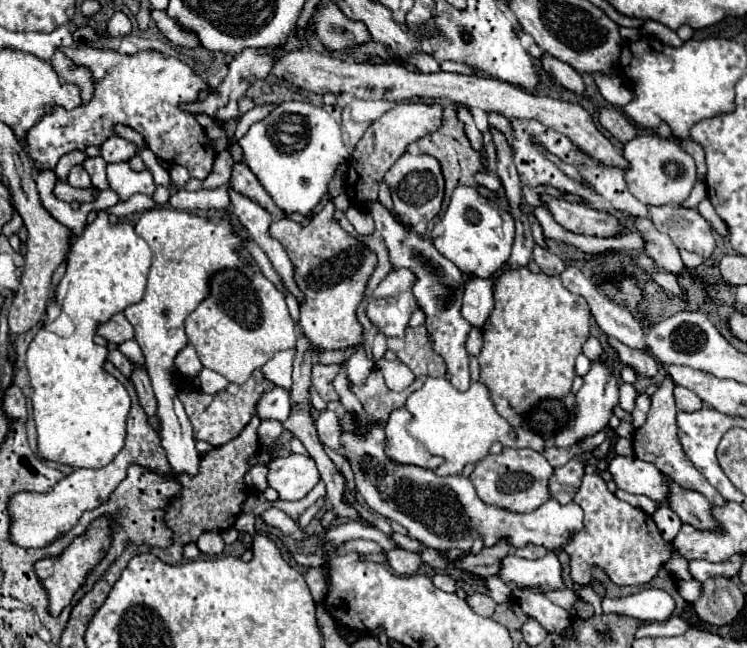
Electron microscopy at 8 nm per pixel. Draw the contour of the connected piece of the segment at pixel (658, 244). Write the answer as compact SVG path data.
M649 218L635 220L635 228L645 240L643 250L647 252L649 258L653 258L653 262L659 268L663 268L671 274L685 274L687 272L687 266L683 264L683 260L679 256L679 248L673 244L673 240L669 240L669 236L659 232Z

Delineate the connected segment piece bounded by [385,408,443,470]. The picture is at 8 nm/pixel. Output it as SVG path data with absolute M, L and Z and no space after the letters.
M399 408L391 412L391 418L385 426L387 432L387 442L385 442L385 454L389 460L395 464L411 464L411 466L421 466L427 470L439 468L443 464L441 456L433 456L427 452L427 448L409 436L407 424L413 416L409 416L407 408Z

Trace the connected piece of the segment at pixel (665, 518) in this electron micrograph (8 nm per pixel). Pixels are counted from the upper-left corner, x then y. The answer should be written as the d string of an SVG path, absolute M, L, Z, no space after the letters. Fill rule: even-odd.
M667 506L657 508L657 512L653 514L653 520L655 520L655 524L657 524L657 528L659 528L665 542L673 542L673 538L677 536L677 532L681 530L681 524L683 524L679 520L679 516Z

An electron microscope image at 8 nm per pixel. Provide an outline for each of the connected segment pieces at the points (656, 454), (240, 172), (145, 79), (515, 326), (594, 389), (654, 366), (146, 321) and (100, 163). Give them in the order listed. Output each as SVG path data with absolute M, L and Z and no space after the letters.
M665 376L663 382L659 384L659 390L653 394L651 398L651 410L649 410L649 416L647 416L647 422L635 430L635 436L633 436L633 454L635 458L639 460L645 460L645 462L651 462L655 464L661 472L665 472L673 482L677 482L681 488L687 488L687 490L695 490L695 492L701 492L703 496L709 498L711 504L715 506L725 506L725 498L705 480L705 476L693 466L693 462L687 458L687 454L683 452L681 448L681 442L679 442L679 436L677 436L677 404L675 404L675 396L673 396L673 378L671 376Z
M235 164L233 166L233 176L231 176L231 188L235 192L241 192L249 198L253 198L257 204L261 204L269 214L273 214L273 220L281 220L287 214L275 206L275 202L271 200L271 196L265 192L265 188L259 184L257 176L249 170L247 164Z
M79 44L75 48L61 48L67 58L79 66L87 66L95 78L95 94L89 104L81 104L73 110L55 108L55 112L43 116L25 138L25 150L29 152L35 172L55 170L59 158L73 150L85 150L85 146L101 146L109 136L113 136L115 124L127 124L135 128L157 158L181 164L197 180L205 180L215 162L215 150L205 128L195 120L195 114L181 108L181 104L191 104L197 100L201 90L211 90L207 80L203 80L185 62L165 56L157 50L143 50L137 54L119 54L107 48L93 48Z
M515 268L515 270L507 270L503 272L497 282L495 282L495 308L491 312L491 316L487 318L487 322L483 324L483 348L481 348L481 354L477 356L479 358L479 364L481 364L481 376L479 376L479 382L485 384L489 390L491 390L491 400L497 408L497 412L509 420L511 428L521 428L525 424L525 412L531 410L539 400L545 400L545 398L563 398L571 392L571 384L573 384L573 378L575 378L575 358L581 354L581 348L583 344L587 342L589 338L589 324L591 322L591 312L589 312L589 306L585 302L583 296L577 296L573 292L569 292L561 280L557 276L547 276L545 272L539 272L539 274L533 274L529 272L529 268Z
M593 362L591 370L585 374L585 384L583 388L577 392L577 404L575 404L575 424L567 430L563 430L557 438L555 438L555 446L561 448L569 448L569 446L579 446L585 438L595 436L597 432L601 432L607 424L609 418L613 416L613 408L619 404L619 380L613 376L613 370L609 364L601 364L601 362Z
M607 336L607 344L615 350L619 362L625 364L625 366L629 366L635 374L645 376L645 378L653 378L653 376L659 372L657 360L655 360L653 354L649 354L647 350L635 350L635 348L629 348L629 346L621 344L619 340L613 340L611 336Z
M153 208L143 212L135 230L151 246L153 264L147 276L147 290L143 300L129 306L123 314L133 324L135 340L145 354L145 366L157 398L159 436L167 452L167 460L175 472L187 472L189 476L195 476L199 470L199 452L195 450L191 422L177 396L179 372L173 364L177 352L189 344L185 334L185 318L197 308L197 304L201 304L201 300L205 300L205 296L209 296L209 280L217 272L237 270L243 276L253 278L257 266L245 248L245 240L229 220L213 222L205 216L175 208Z
M95 156L95 158L85 158L85 162L83 162L83 166L85 166L85 170L89 172L89 176L91 176L91 182L99 188L99 190L107 190L109 188L109 182L107 182L107 178L105 178L105 166L107 166L107 162L101 158L101 156Z

